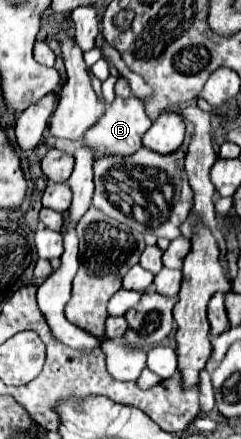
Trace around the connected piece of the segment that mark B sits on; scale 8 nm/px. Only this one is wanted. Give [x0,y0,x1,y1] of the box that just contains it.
[84,96,152,156]

